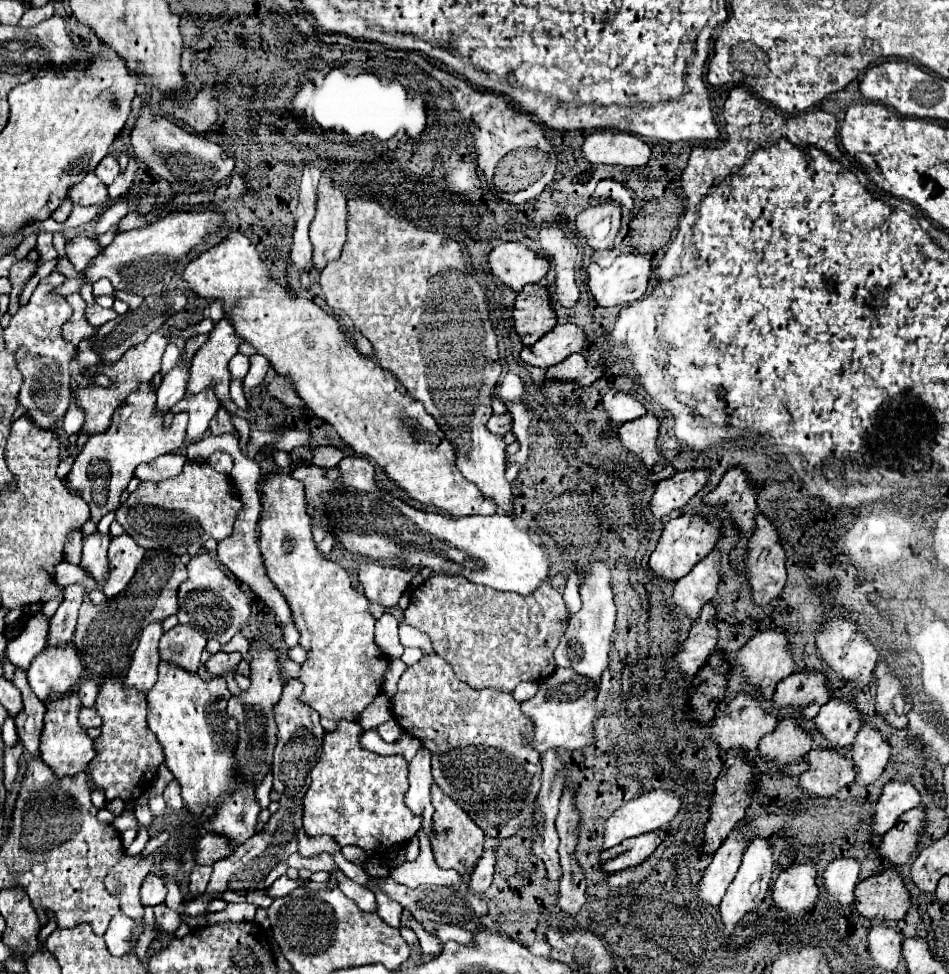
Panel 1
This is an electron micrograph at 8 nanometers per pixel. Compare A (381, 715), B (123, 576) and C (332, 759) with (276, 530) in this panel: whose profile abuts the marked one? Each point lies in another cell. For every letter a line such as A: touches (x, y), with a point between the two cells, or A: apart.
A: touches (370, 705)
B: apart
C: touches (338, 721)

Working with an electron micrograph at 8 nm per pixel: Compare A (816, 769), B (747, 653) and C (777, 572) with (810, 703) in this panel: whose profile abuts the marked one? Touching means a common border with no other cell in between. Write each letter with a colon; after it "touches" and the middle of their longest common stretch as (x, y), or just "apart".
A: apart
B: touches (780, 681)
C: apart

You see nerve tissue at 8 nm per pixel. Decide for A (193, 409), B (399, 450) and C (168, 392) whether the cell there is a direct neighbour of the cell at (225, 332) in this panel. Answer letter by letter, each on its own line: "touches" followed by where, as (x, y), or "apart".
A: touches (204, 389)
B: touches (235, 328)
C: touches (188, 376)

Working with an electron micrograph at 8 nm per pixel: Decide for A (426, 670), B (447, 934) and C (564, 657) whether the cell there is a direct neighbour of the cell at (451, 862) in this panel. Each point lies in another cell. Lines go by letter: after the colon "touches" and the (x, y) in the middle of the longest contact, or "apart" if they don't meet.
A: touches (461, 809)
B: apart
C: apart

